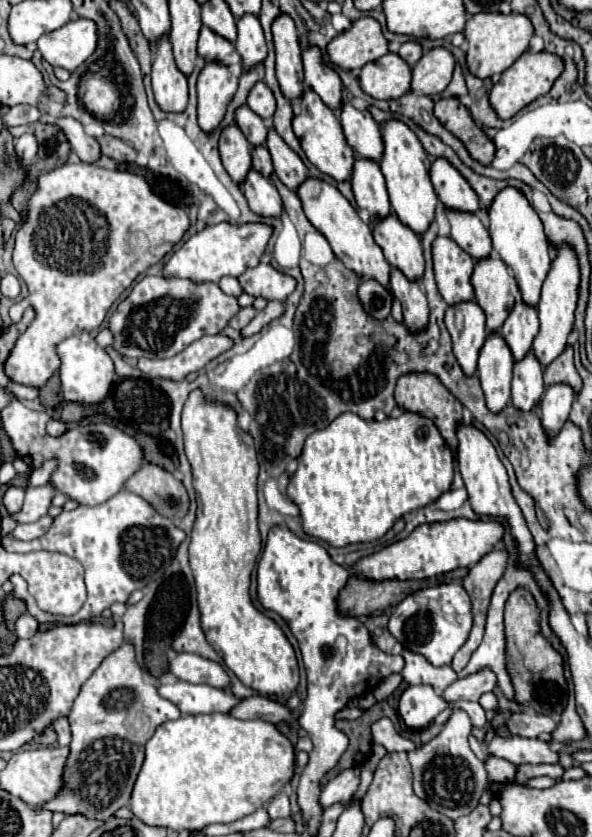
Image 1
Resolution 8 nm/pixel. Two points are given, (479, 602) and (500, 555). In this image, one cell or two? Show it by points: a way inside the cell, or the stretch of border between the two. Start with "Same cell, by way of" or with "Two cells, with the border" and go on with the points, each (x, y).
Same cell, by way of (477, 578)

